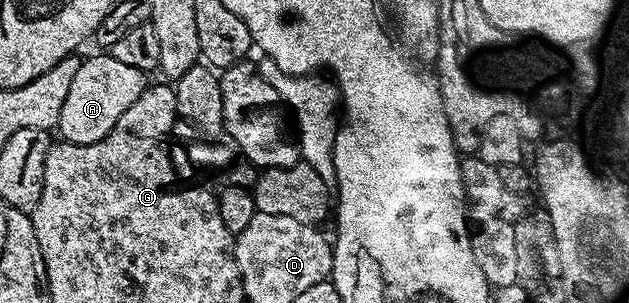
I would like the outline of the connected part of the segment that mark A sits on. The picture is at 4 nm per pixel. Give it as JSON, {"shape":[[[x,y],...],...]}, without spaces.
{"shape":[[[110,55],[87,57],[77,70],[69,95],[61,107],[61,119],[57,126],[58,136],[69,143],[88,145],[97,143],[117,127],[117,119],[137,103],[144,89],[149,84],[148,78],[137,67],[113,59]]]}

